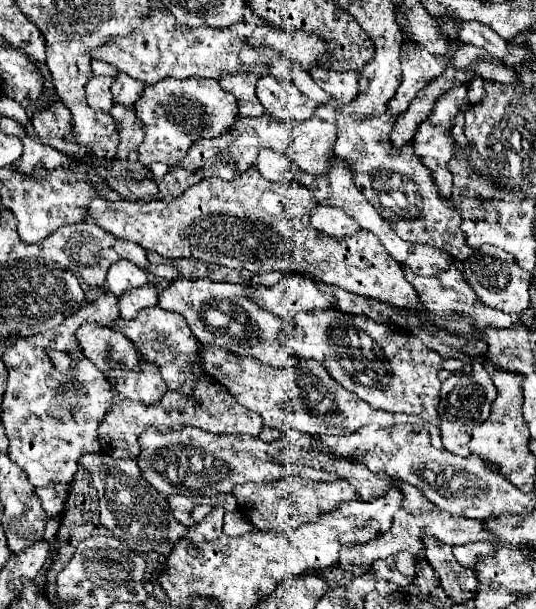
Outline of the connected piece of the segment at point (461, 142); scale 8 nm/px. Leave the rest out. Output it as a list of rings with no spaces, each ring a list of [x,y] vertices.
[[[459,111],[459,113],[457,113],[454,127],[451,131],[455,143],[459,147],[469,147],[469,139],[467,139],[467,137],[465,137],[465,133],[463,133],[463,131],[465,131],[464,115],[463,111]]]

